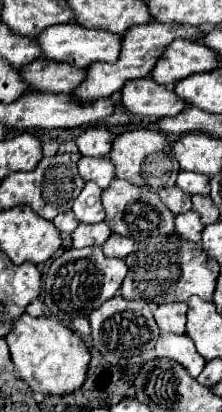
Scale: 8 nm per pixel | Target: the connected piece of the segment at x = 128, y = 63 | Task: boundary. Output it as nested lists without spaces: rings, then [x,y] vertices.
[[[151,22],[151,24],[143,24],[143,26],[131,26],[127,30],[127,34],[123,36],[119,60],[115,64],[107,64],[107,62],[91,64],[91,68],[87,68],[87,80],[83,80],[83,84],[79,84],[79,88],[73,92],[73,96],[77,100],[83,100],[83,102],[97,100],[97,98],[109,98],[115,92],[119,92],[127,80],[149,76],[149,72],[155,66],[161,52],[177,38],[195,40],[195,38],[203,38],[203,32],[199,28],[193,28],[193,26],[159,24],[159,22]]]

